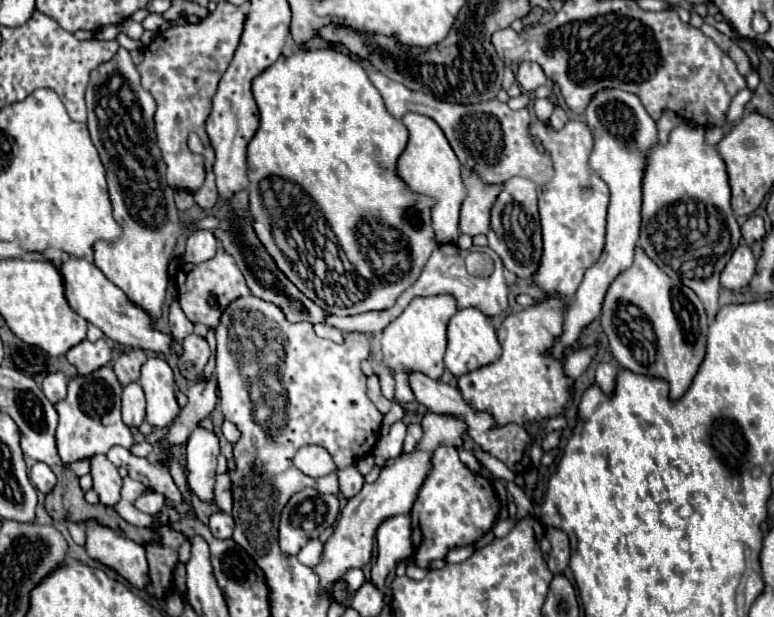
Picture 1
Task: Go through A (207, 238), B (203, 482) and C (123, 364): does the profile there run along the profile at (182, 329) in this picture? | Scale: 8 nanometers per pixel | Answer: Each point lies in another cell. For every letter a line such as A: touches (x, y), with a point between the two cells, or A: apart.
A: apart
B: apart
C: apart

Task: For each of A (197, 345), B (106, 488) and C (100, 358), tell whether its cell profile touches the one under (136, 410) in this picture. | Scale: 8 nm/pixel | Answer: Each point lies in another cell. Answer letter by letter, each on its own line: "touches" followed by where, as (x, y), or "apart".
A: apart
B: apart
C: apart

